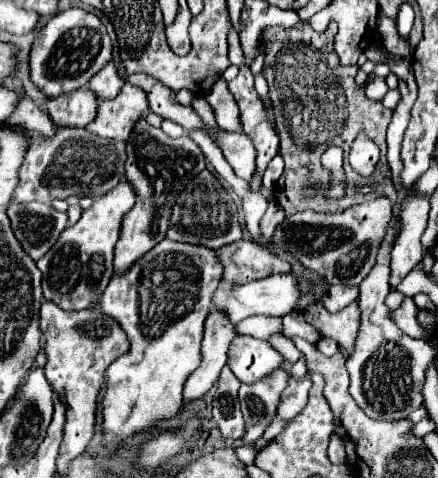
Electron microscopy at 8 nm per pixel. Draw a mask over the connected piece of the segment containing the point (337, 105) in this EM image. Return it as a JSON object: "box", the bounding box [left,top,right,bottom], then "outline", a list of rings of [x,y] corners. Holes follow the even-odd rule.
{"box":[263,22,391,216],"outline":[[[301,22],[293,30],[267,28],[263,32],[263,42],[267,48],[263,74],[269,82],[269,98],[275,112],[275,126],[281,138],[279,154],[285,160],[285,172],[283,172],[285,186],[281,192],[283,196],[279,196],[279,202],[287,216],[291,216],[293,212],[309,210],[309,208],[317,212],[323,212],[323,210],[341,212],[353,204],[361,204],[365,200],[375,198],[375,192],[373,194],[359,192],[359,188],[369,184],[369,180],[363,176],[357,176],[347,162],[349,148],[355,142],[357,134],[365,134],[369,140],[373,140],[381,148],[379,168],[385,168],[385,162],[387,162],[385,132],[387,132],[387,124],[391,122],[391,110],[387,110],[381,102],[369,100],[365,96],[365,90],[355,84],[357,66],[347,66],[347,68],[341,66],[333,50],[333,36],[335,36],[333,32],[317,34],[305,22]],[[333,144],[345,150],[343,168],[351,186],[351,196],[335,202],[327,200],[323,206],[317,198],[307,200],[303,196],[303,188],[305,188],[305,176],[307,174],[317,176],[317,170],[323,168],[319,158]]]}

